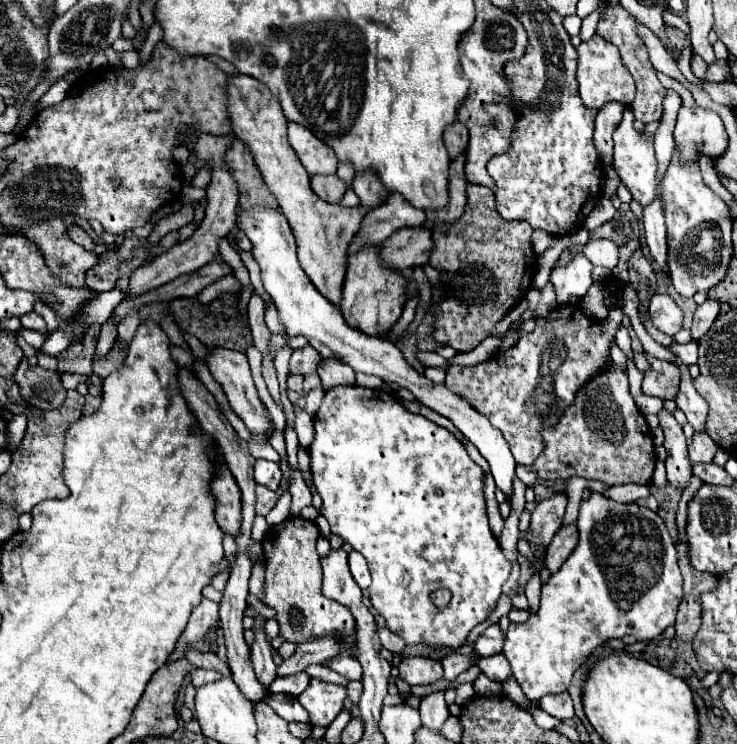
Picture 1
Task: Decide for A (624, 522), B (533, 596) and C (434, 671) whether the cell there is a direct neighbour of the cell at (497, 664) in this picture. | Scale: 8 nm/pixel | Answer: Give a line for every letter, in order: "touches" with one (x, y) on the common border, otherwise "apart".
A: touches (509, 663)
B: apart
C: apart

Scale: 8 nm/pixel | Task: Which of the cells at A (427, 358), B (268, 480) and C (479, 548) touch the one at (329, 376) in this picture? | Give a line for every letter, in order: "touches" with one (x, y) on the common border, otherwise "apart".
A: apart
B: apart
C: touches (340, 385)

